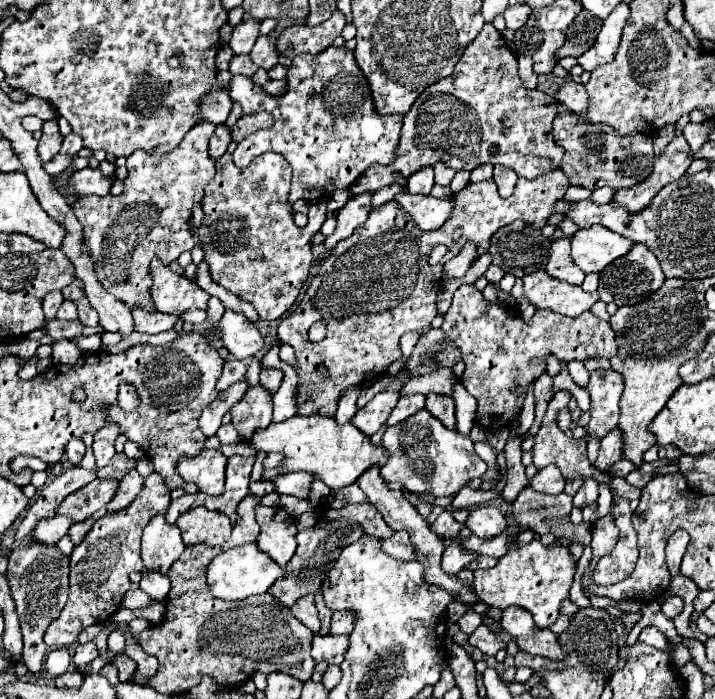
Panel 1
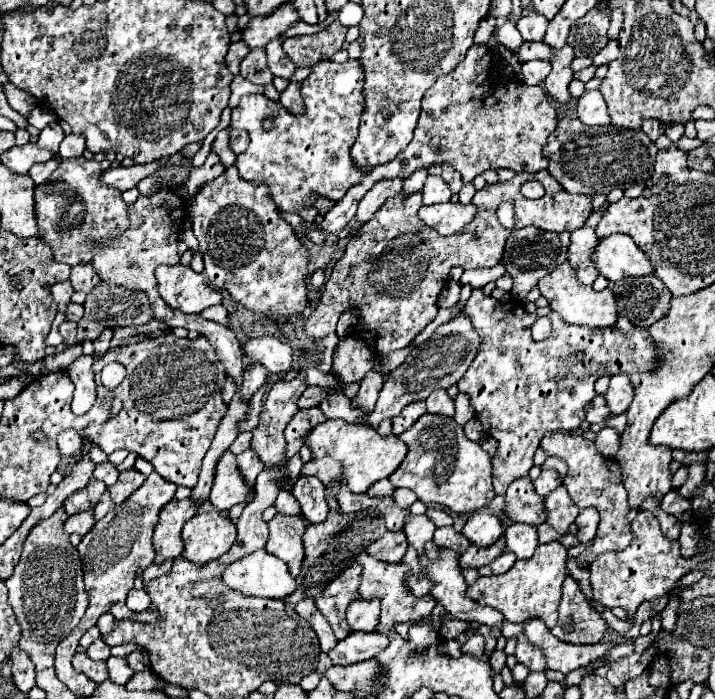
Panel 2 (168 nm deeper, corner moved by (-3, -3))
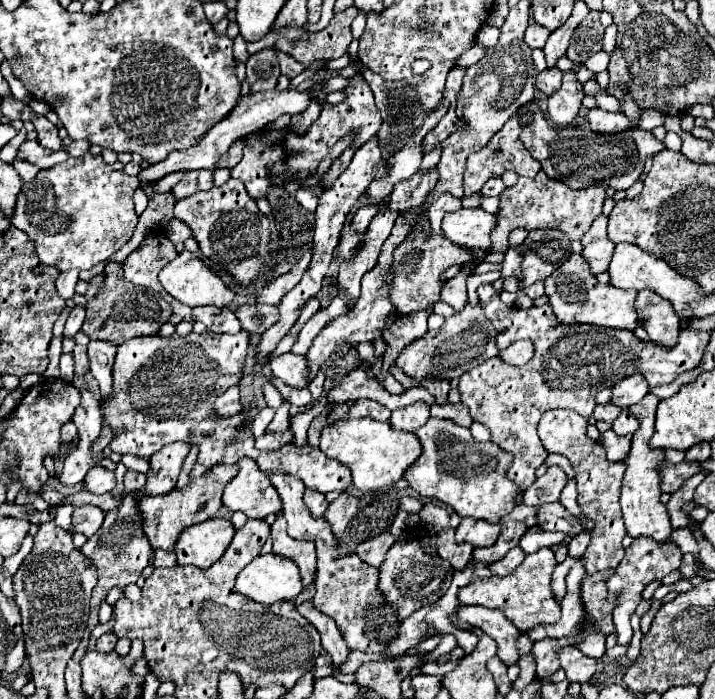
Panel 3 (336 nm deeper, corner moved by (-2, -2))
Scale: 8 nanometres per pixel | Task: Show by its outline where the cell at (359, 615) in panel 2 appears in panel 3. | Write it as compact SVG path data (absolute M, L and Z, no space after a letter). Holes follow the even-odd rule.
M399 538L387 552L387 560L381 564L379 590L387 596L387 602L397 608L399 618L409 618L415 610L429 606L435 598L441 598L453 578L453 568L439 556L427 554L415 538Z

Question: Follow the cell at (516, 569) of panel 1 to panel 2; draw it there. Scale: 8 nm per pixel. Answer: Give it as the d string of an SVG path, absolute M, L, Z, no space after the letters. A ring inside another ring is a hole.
M552 541L546 545L538 545L530 559L516 561L510 567L510 571L506 571L502 575L492 575L492 577L478 577L468 587L466 595L470 599L478 601L480 605L498 609L512 623L524 623L528 619L540 617L552 629L558 619L558 603L560 603L560 595L562 595L562 583L568 577L566 559L568 559L568 549L562 543Z

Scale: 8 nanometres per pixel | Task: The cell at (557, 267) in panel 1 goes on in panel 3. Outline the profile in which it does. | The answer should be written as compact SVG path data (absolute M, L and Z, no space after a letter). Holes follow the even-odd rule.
M599 216L589 232L581 238L583 244L583 258L587 258L591 272L601 274L609 268L615 244L607 236L607 216Z

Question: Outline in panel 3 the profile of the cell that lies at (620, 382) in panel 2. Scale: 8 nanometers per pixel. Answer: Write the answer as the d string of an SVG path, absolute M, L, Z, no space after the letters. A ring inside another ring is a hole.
M641 374L627 376L613 386L613 404L619 408L629 408L637 404L647 392L649 392L647 380Z

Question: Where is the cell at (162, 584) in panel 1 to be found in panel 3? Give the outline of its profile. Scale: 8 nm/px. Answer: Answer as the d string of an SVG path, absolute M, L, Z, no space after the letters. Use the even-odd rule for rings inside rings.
M157 550L155 552L155 562L153 562L155 568L171 568L175 564L177 564L175 552L165 552L165 550Z

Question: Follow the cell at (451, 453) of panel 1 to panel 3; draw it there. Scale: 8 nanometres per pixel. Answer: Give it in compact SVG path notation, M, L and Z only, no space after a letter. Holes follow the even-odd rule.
M429 418L415 434L421 440L423 454L407 470L405 480L419 496L437 498L451 506L459 516L475 516L493 524L523 502L523 490L507 478L513 456L499 450L495 442L475 442L467 428L437 418Z

